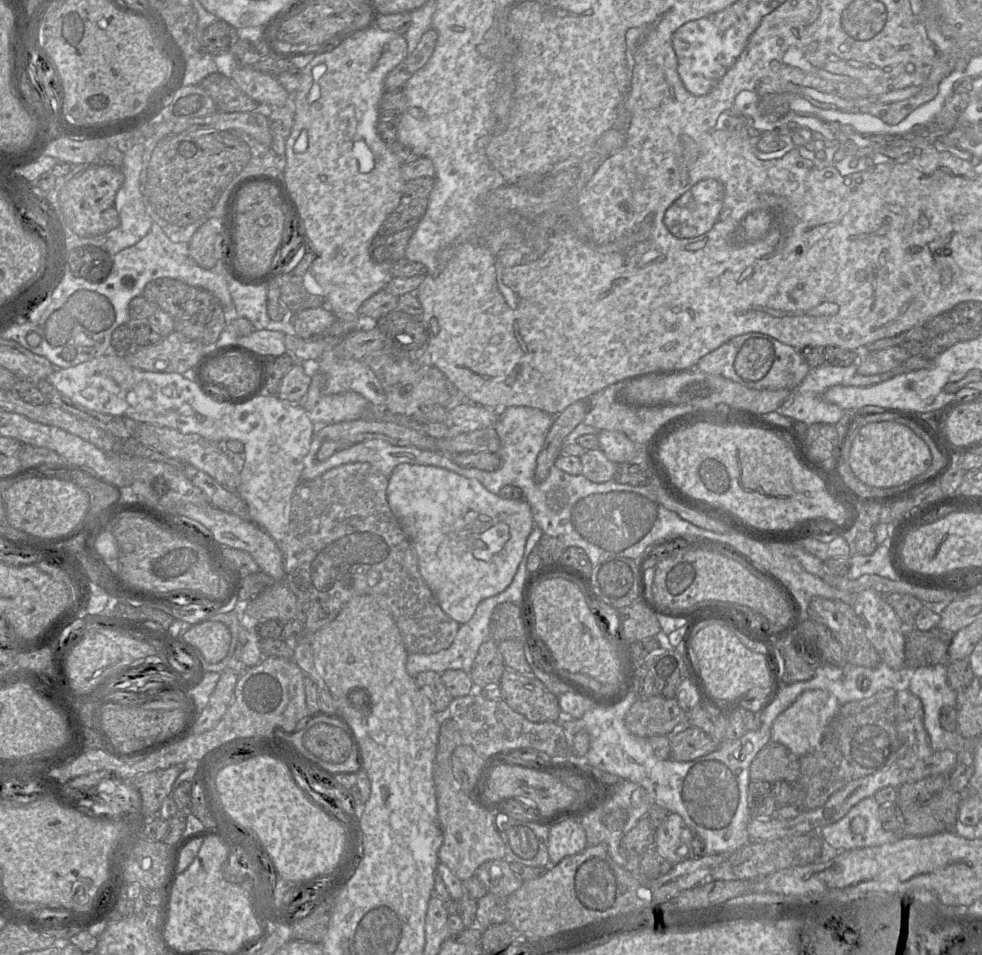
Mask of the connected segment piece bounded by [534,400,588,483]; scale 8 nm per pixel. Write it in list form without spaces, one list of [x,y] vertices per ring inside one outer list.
[[[580,400],[568,406],[563,412],[554,417],[549,429],[544,447],[536,459],[534,472],[535,482],[543,482],[555,460],[562,452],[565,438],[581,423],[583,423],[588,410],[588,401]]]

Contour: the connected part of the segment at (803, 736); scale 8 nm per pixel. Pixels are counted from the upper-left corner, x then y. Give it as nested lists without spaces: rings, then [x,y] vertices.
[[[824,689],[805,690],[775,718],[771,726],[771,741],[783,744],[798,758],[812,753],[819,748],[826,728],[839,707],[838,699],[831,692]]]

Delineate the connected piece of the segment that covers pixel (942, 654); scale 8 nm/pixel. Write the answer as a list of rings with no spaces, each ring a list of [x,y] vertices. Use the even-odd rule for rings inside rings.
[[[939,626],[929,631],[911,629],[905,635],[905,669],[914,671],[920,667],[949,662],[949,646],[953,635]]]

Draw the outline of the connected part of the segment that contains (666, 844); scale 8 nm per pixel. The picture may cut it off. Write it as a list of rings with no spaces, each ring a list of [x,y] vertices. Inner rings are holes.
[[[670,812],[665,821],[655,831],[654,846],[672,864],[696,857],[692,847],[693,831],[684,819]]]

